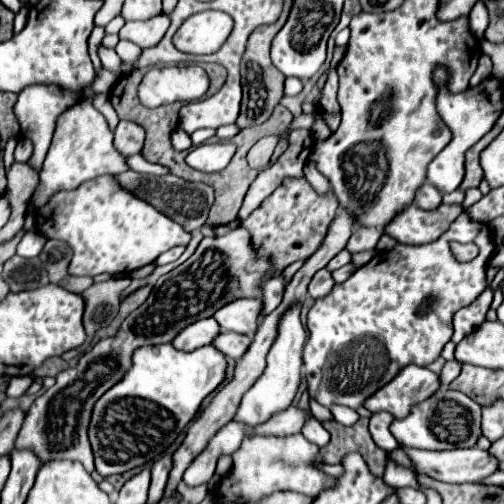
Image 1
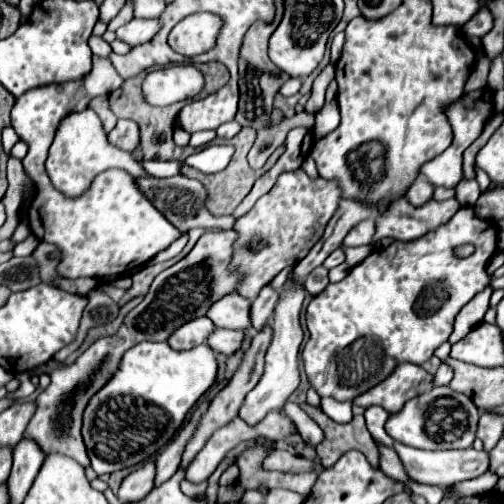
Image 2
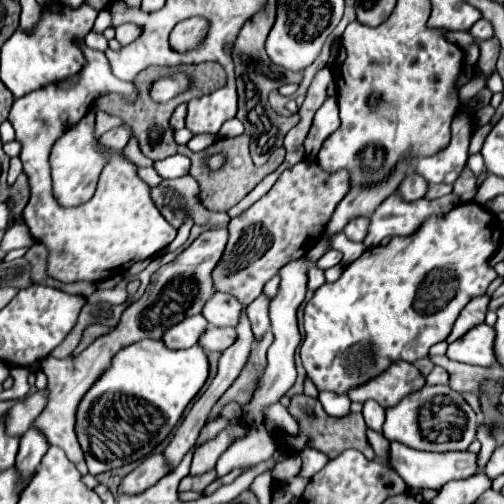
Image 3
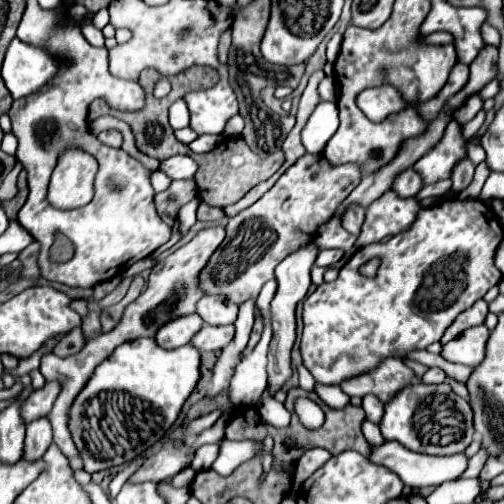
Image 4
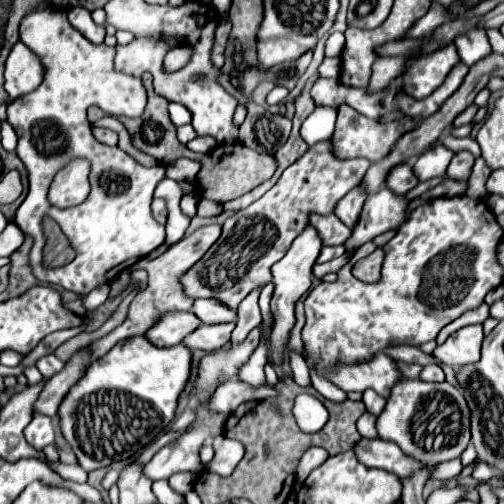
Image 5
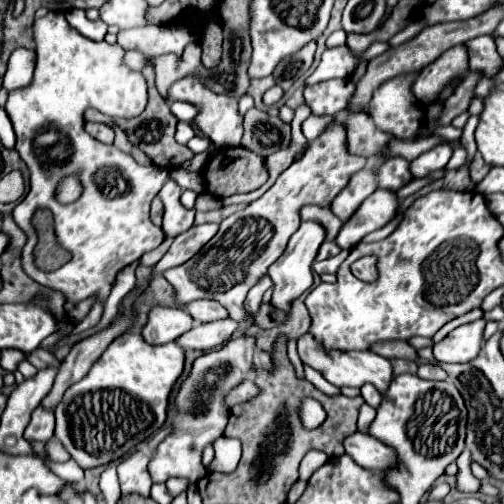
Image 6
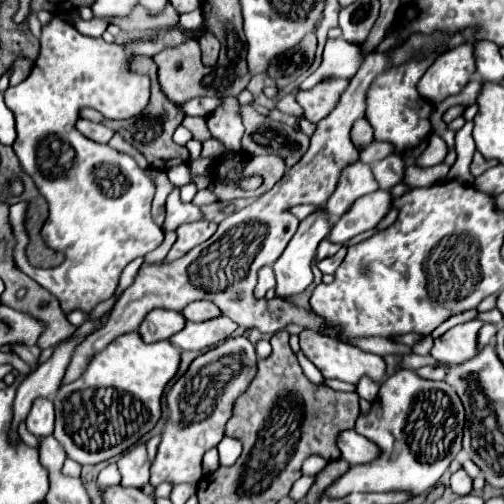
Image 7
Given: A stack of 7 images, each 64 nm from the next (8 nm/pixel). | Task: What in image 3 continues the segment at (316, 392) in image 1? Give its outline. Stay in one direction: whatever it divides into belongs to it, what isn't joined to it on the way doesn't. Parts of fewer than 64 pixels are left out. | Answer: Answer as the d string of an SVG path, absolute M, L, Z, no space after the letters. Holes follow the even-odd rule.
M466 202L466 204L458 204L452 212L448 212L448 216L442 216L442 218L432 218L428 224L424 224L424 228L420 228L420 232L408 236L408 238L392 238L390 244L386 246L376 246L376 248L368 248L356 262L352 262L350 266L346 266L344 274L340 276L340 280L336 280L334 284L324 284L322 288L318 288L312 296L312 300L306 304L304 308L304 330L306 330L306 336L300 344L300 358L302 358L302 364L306 368L306 374L308 378L316 384L316 388L322 392L322 390L328 390L328 392L336 392L336 394L348 394L352 388L358 388L366 382L370 382L372 378L380 376L382 372L386 372L390 368L392 362L398 362L398 360L406 360L406 362L416 362L420 358L426 358L430 348L438 342L444 342L448 338L448 334L452 332L452 326L460 314L460 310L476 296L484 294L488 284L496 278L496 272L494 268L490 266L490 258L496 254L498 246L500 246L500 240L502 240L502 226L498 222L496 216L492 216L492 212L488 212L486 208L478 206L476 202Z

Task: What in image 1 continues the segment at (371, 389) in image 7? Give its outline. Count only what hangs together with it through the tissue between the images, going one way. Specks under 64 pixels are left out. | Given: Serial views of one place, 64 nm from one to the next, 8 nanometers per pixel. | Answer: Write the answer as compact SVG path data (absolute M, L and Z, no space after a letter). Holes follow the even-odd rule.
M378 412L378 414L372 414L372 418L370 418L370 434L372 434L374 442L386 452L392 452L394 448L400 446L398 440L390 432L392 422L394 422L394 416L388 412Z

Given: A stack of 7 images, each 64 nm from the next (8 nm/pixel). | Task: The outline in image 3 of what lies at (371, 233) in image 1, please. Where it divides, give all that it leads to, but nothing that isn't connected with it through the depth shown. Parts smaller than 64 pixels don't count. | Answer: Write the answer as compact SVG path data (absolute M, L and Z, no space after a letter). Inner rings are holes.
M356 218L356 220L352 220L352 222L344 228L346 238L352 240L352 242L362 242L362 240L366 238L366 234L368 234L368 224L370 224L368 218Z

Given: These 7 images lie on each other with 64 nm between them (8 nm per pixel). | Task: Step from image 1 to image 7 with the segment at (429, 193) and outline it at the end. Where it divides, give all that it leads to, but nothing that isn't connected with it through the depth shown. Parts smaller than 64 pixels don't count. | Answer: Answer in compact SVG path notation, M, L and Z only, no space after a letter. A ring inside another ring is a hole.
M392 154L392 156L384 158L382 162L378 162L378 164L372 168L372 172L374 172L380 188L390 190L390 188L394 188L396 184L404 182L406 162L404 162L404 158L400 158L398 154L396 154L396 156Z

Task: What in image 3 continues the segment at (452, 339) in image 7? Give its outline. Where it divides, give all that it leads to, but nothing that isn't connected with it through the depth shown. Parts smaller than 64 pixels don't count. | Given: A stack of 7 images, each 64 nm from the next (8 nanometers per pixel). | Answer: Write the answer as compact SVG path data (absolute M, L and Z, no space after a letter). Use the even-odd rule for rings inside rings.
M488 324L474 326L466 336L452 342L448 346L446 356L456 362L476 364L476 366L494 366L496 352L494 352L496 330Z

